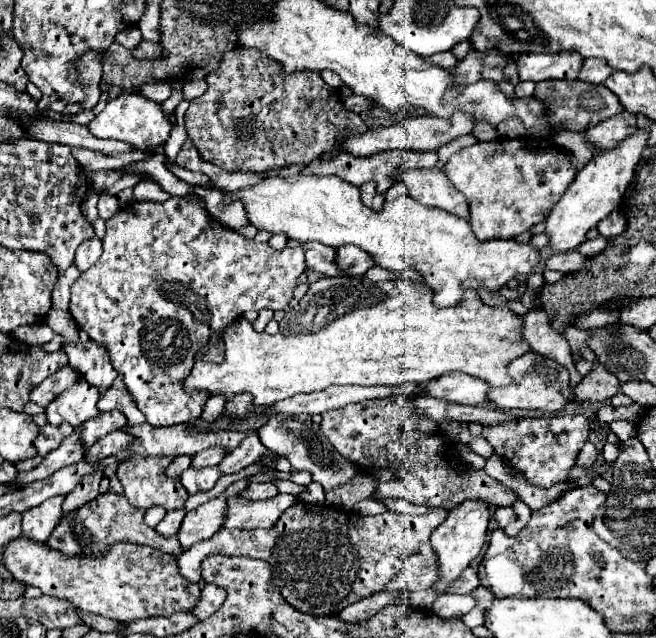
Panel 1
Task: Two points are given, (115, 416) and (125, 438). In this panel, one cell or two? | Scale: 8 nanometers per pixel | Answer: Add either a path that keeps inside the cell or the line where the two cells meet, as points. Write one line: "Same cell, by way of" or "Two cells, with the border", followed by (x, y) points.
Two cells, with the border (86, 449), (90, 448), (95, 443), (95, 440), (98, 440), (101, 436), (106, 436), (115, 430), (122, 429)

